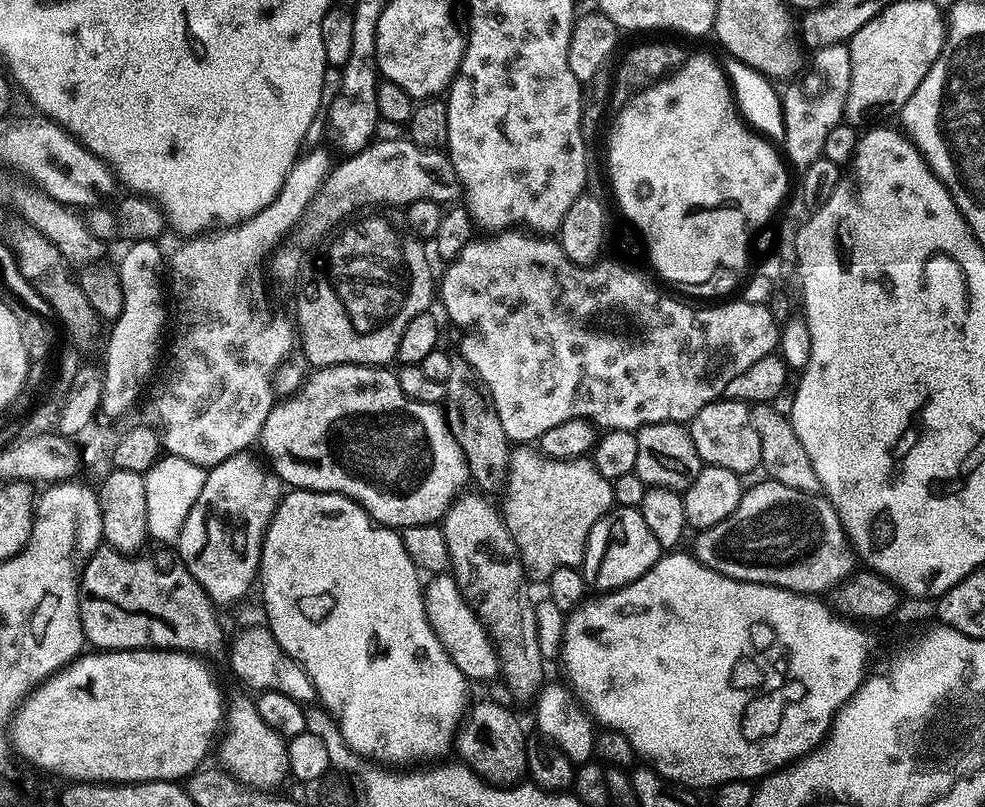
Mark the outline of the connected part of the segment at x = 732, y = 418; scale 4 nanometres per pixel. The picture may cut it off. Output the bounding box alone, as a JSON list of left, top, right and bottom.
[687,398,762,474]

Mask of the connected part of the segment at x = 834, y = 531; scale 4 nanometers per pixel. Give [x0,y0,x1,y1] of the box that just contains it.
[694,478,858,594]

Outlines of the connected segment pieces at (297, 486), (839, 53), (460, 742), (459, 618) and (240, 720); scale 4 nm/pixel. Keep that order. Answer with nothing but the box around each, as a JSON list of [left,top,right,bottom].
[[259,364,469,530],[782,44,852,172],[454,698,527,786],[424,574,501,681],[218,699,289,790]]

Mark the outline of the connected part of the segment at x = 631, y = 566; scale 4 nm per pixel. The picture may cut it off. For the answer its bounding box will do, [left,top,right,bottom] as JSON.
[582,507,662,593]

